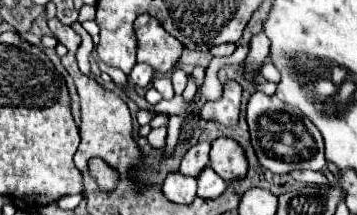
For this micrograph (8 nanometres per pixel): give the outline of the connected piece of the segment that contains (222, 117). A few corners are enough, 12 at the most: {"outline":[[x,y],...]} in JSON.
{"outline":[[226,81],[222,99],[206,103],[200,119],[236,127],[242,85]]}

